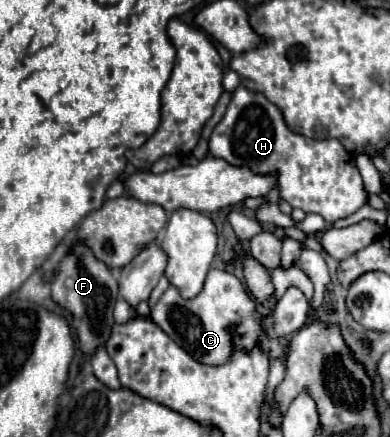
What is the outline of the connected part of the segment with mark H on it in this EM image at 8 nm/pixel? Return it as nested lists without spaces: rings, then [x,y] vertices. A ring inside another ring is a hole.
[[[238,87],[232,93],[232,101],[222,117],[222,121],[214,127],[210,135],[210,155],[226,159],[232,165],[246,165],[254,173],[270,173],[278,171],[278,189],[280,197],[286,199],[292,207],[298,207],[306,213],[318,213],[326,219],[326,223],[334,223],[356,213],[366,203],[366,189],[356,167],[356,157],[344,149],[344,145],[336,139],[308,139],[304,135],[292,133],[282,117],[282,111],[270,103],[262,93],[248,91],[246,87]]]

